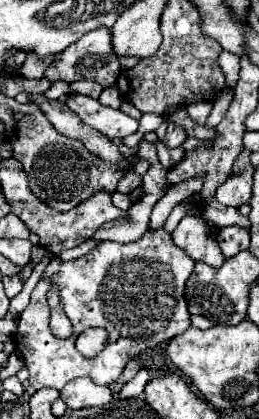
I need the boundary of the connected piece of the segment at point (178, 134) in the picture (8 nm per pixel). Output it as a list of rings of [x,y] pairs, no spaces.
[[[168,124],[168,132],[166,132],[166,138],[164,138],[166,148],[178,148],[184,140],[186,140],[186,132],[176,124]]]

